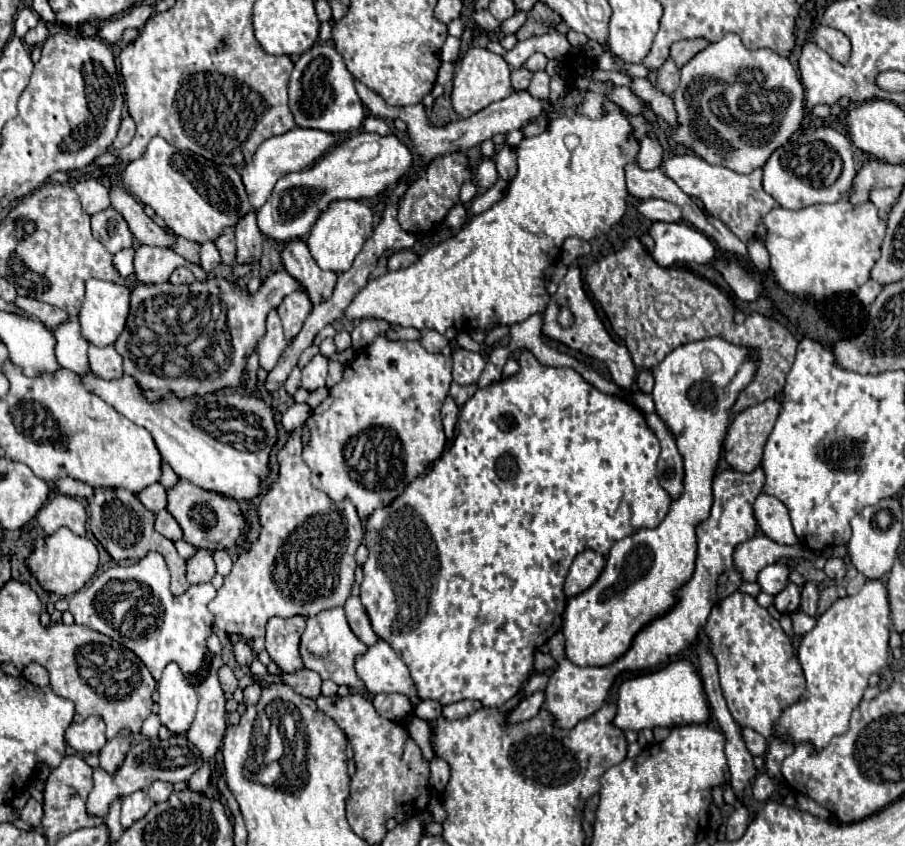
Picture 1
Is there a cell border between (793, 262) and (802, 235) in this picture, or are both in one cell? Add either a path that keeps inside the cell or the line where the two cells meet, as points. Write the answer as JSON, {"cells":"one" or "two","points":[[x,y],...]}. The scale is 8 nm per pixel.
{"cells":"one","points":[[802,249]]}

